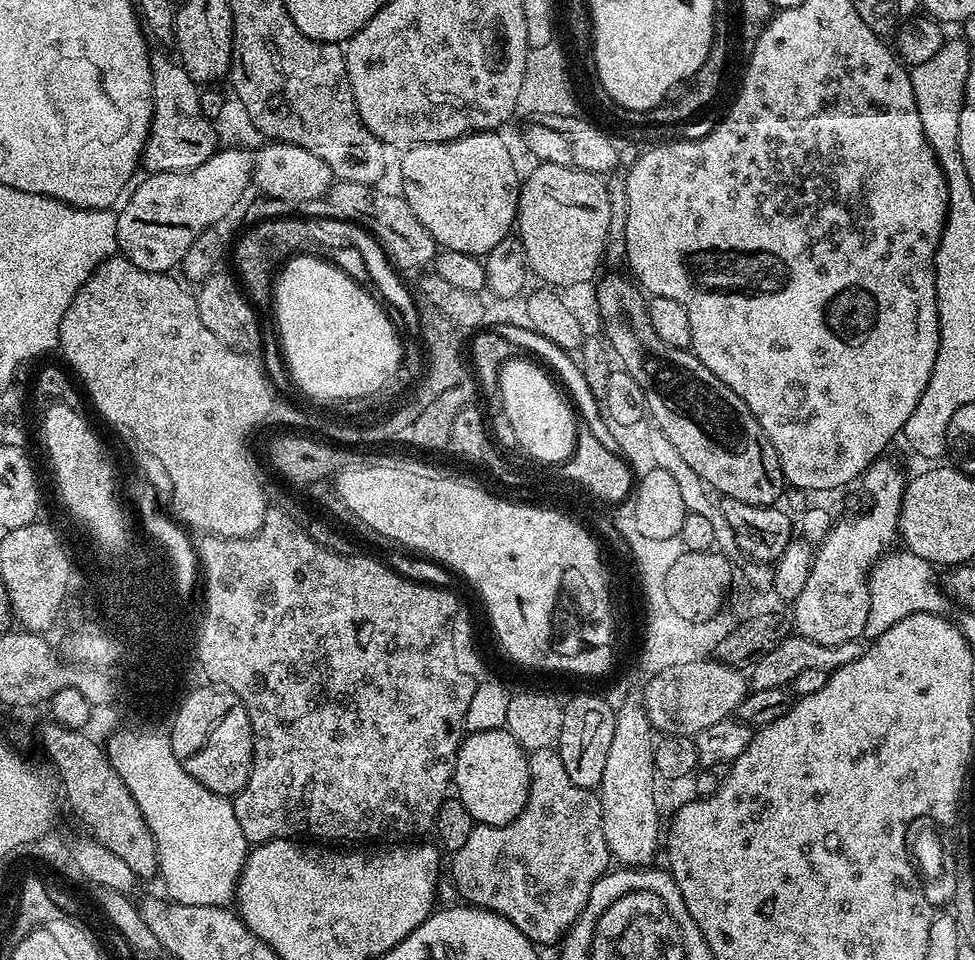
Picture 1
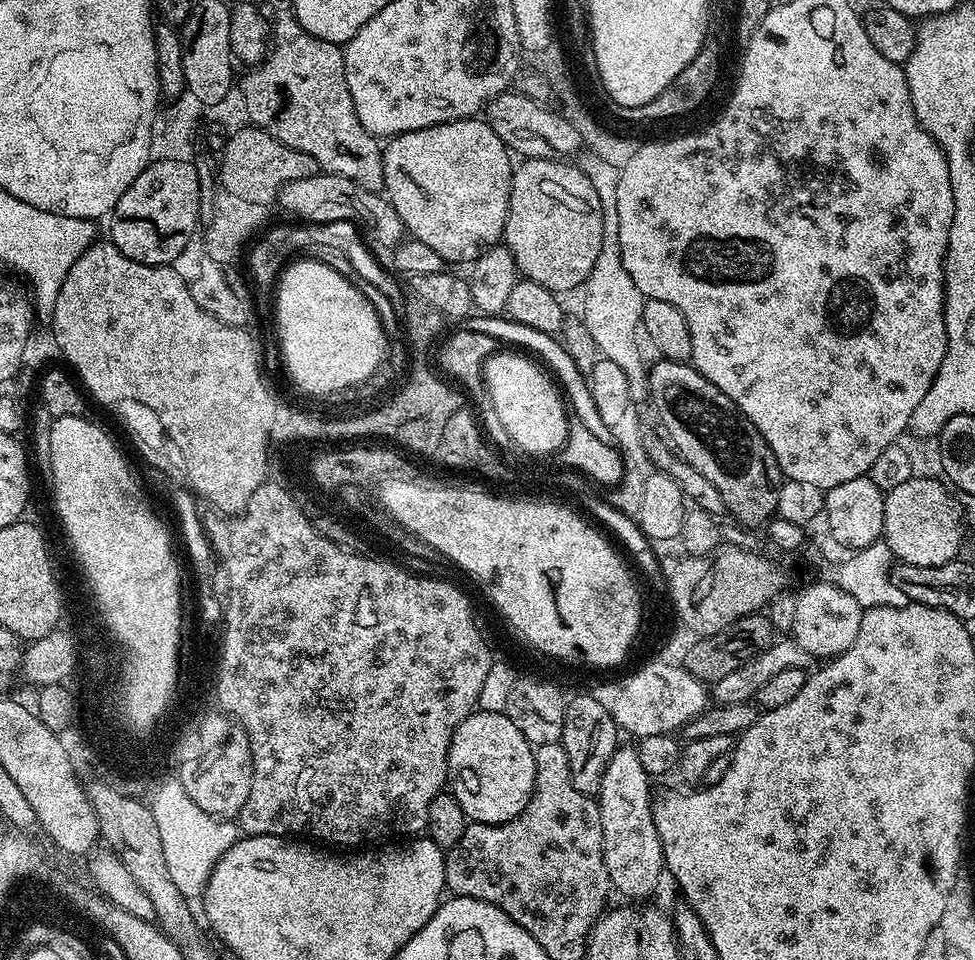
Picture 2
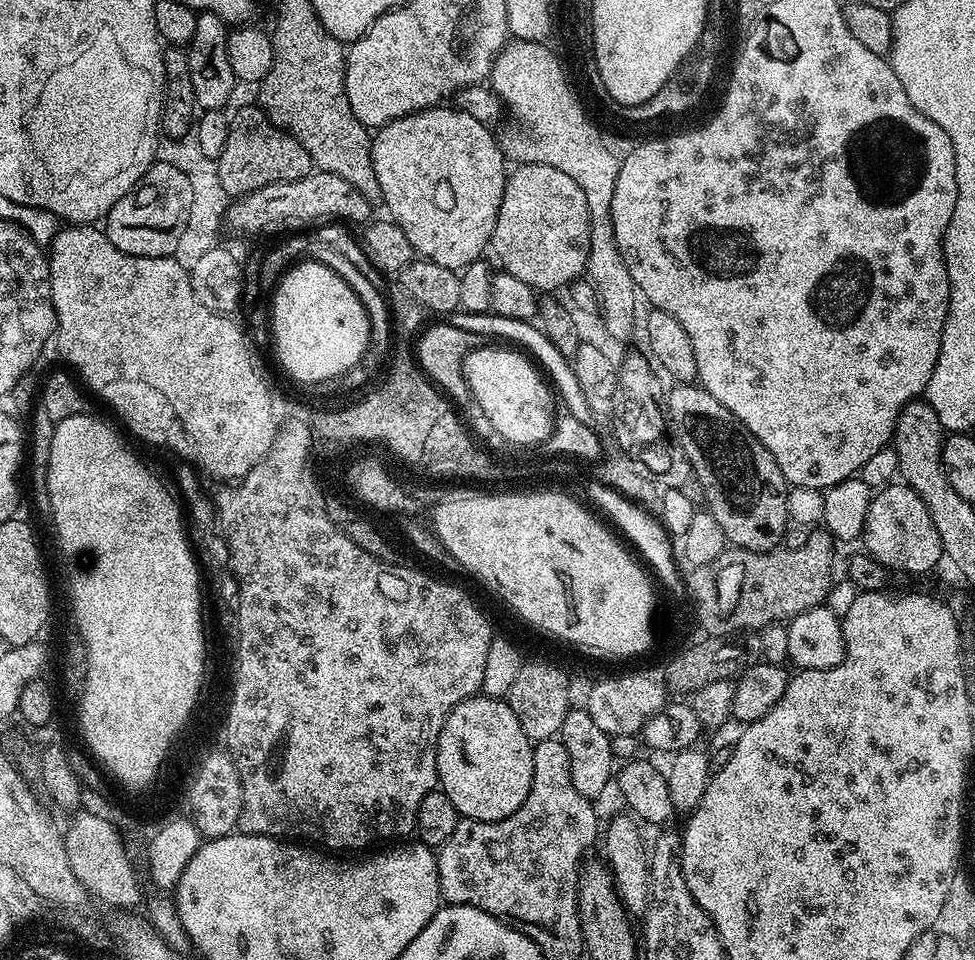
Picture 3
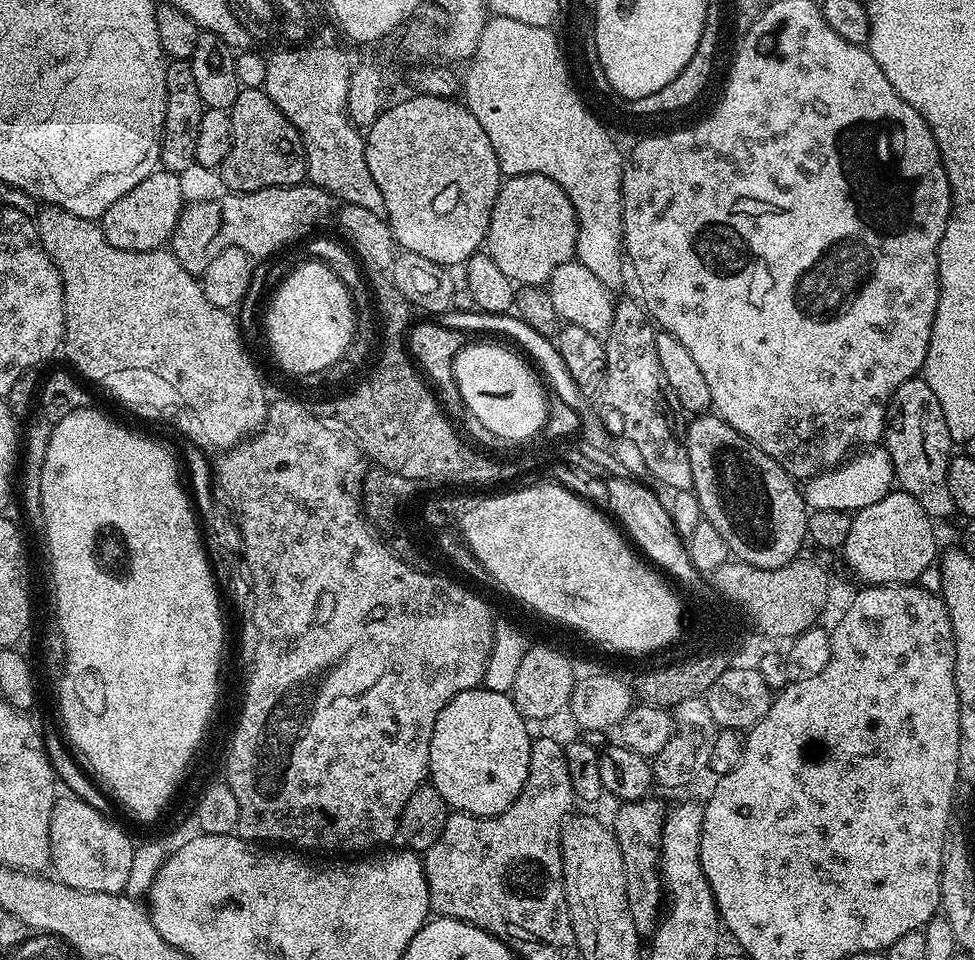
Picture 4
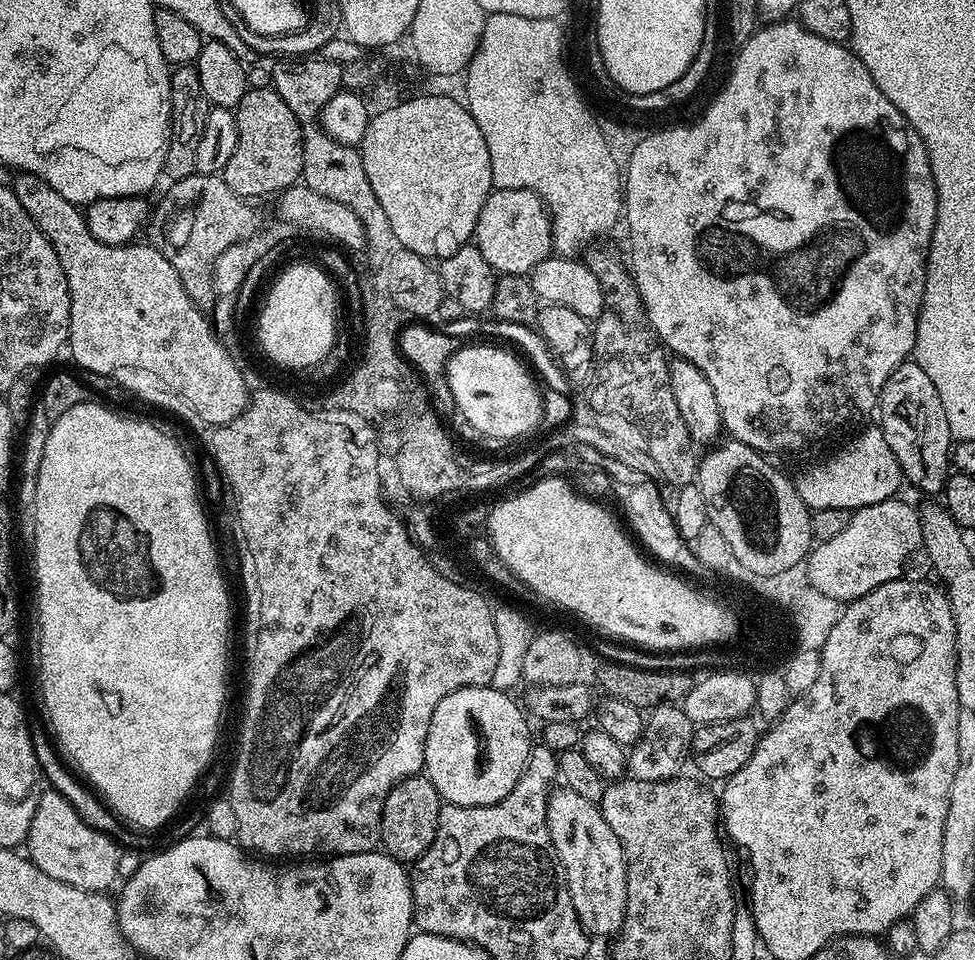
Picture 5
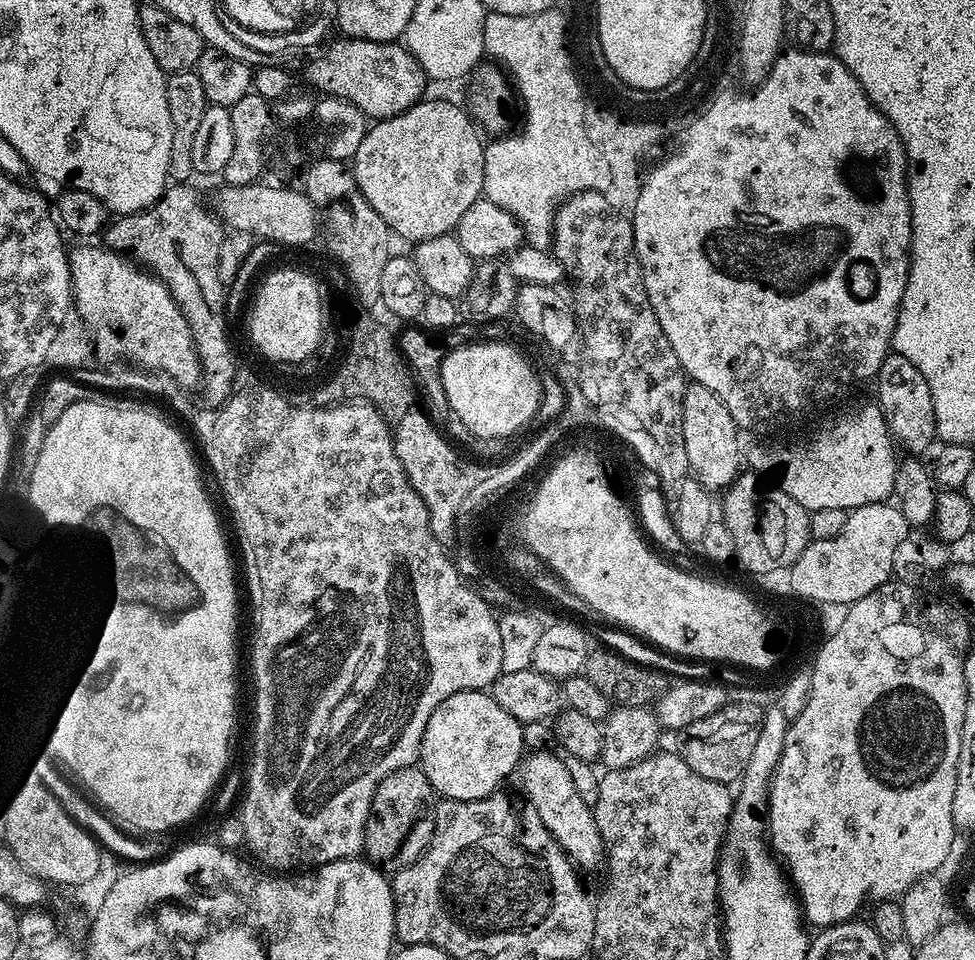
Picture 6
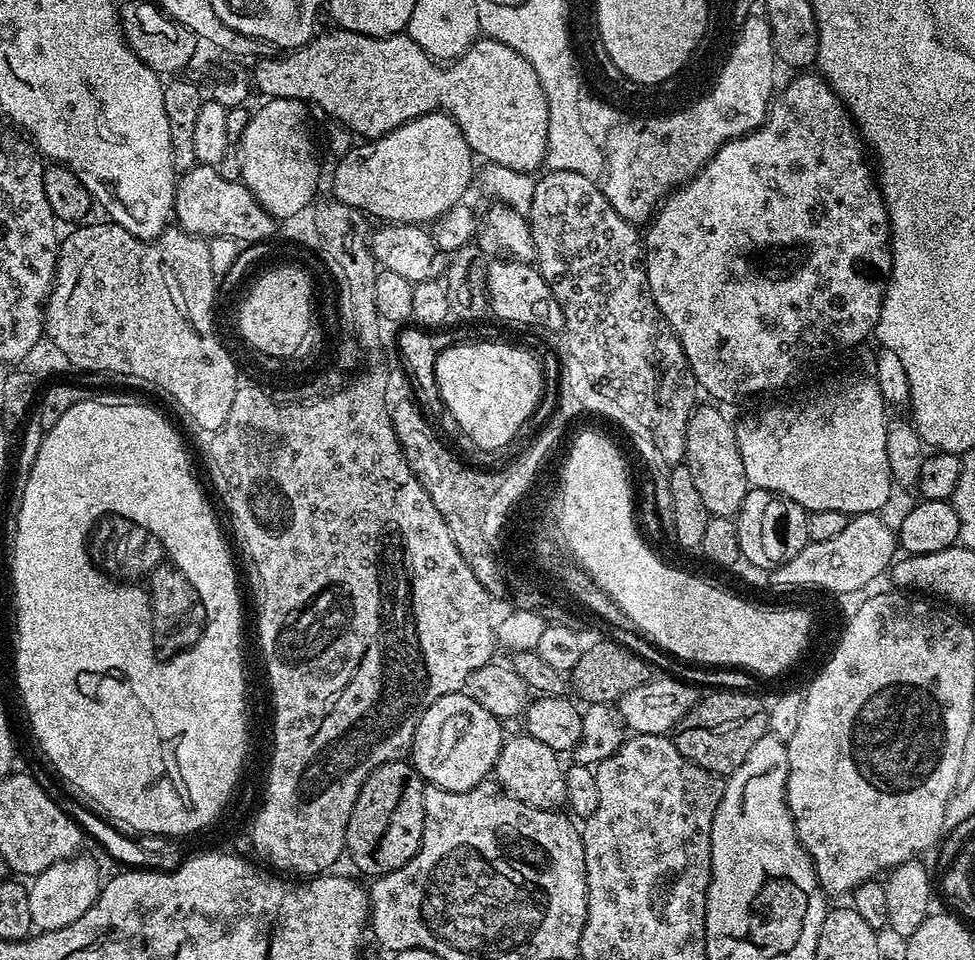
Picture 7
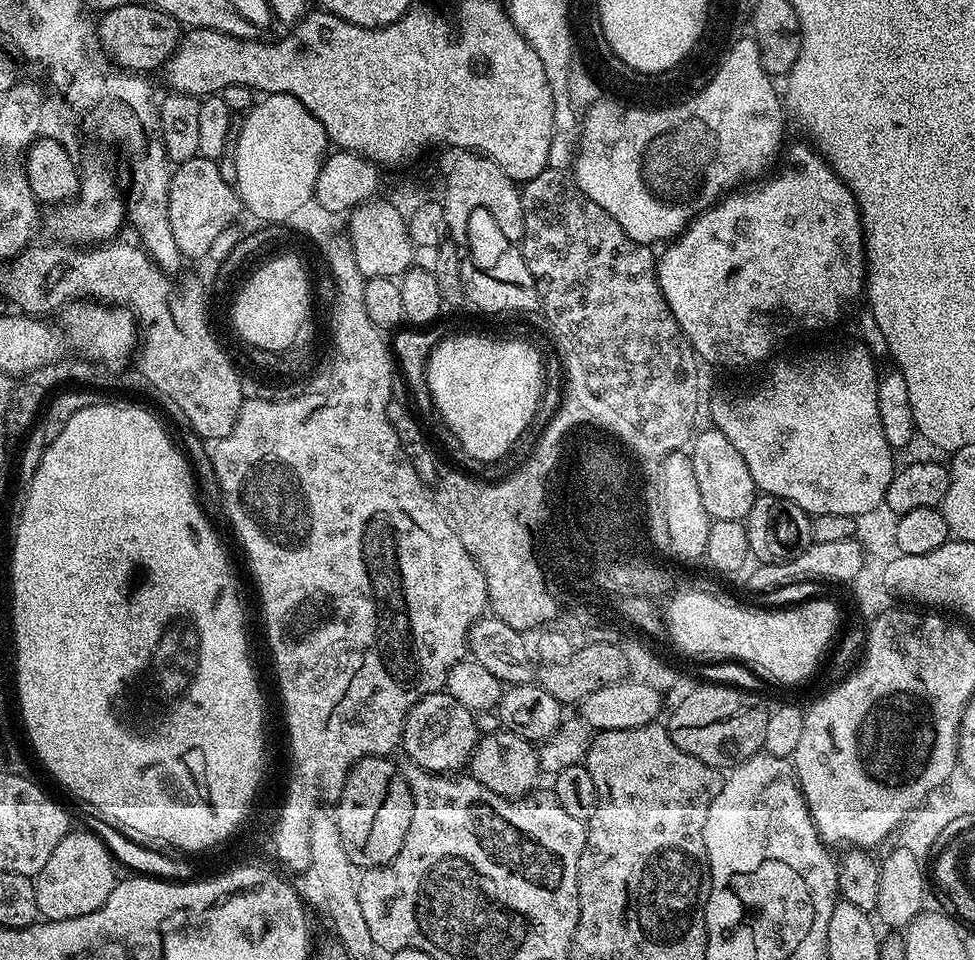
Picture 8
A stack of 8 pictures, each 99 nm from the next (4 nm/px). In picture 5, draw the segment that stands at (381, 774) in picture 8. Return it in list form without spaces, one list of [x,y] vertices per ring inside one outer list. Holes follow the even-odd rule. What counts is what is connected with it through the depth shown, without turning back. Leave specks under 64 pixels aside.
[[[427,775],[408,776],[402,782],[398,782],[394,790],[386,794],[386,802],[382,806],[380,844],[383,851],[401,862],[419,860],[438,834],[441,803],[438,790],[428,781]]]

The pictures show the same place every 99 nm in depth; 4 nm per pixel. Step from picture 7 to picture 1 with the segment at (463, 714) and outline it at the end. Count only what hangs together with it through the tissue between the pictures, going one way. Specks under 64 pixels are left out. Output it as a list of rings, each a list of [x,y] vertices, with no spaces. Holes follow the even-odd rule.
[[[507,727],[469,732],[461,740],[456,755],[454,792],[462,806],[470,810],[476,824],[497,828],[522,814],[530,790],[528,757],[529,753],[508,733]]]

